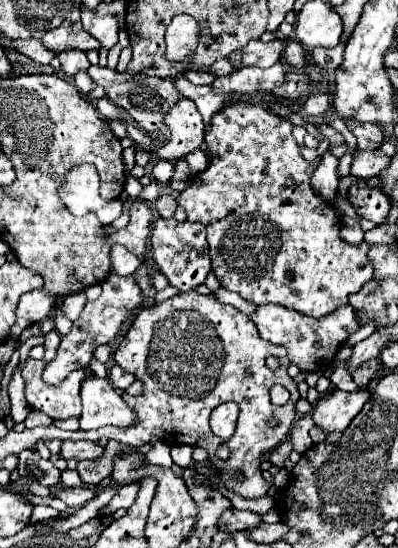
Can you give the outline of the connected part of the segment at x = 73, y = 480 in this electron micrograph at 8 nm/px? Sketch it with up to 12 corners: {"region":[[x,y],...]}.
{"region":[[66,468],[61,473],[61,482],[68,487],[97,489],[85,484],[76,469]]}

